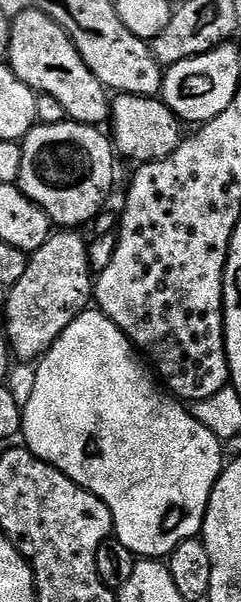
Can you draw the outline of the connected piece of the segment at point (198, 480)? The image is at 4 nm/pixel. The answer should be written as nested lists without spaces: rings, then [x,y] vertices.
[[[88,309],[81,312],[67,326],[65,333],[61,333],[61,337],[57,337],[57,341],[48,349],[47,354],[38,360],[37,366],[39,368],[35,371],[35,384],[31,387],[31,396],[25,399],[22,404],[21,439],[27,450],[31,451],[38,459],[53,465],[61,473],[65,473],[65,477],[69,477],[77,485],[84,487],[86,491],[92,491],[106,505],[111,514],[114,538],[119,539],[121,545],[125,545],[125,549],[129,549],[136,557],[163,561],[172,555],[174,550],[186,539],[194,539],[202,532],[203,518],[207,512],[209,497],[213,493],[215,482],[219,479],[219,474],[223,472],[225,466],[225,452],[224,444],[220,439],[213,433],[209,433],[209,429],[205,429],[205,425],[201,425],[201,421],[197,421],[195,414],[188,408],[186,411],[183,408],[186,406],[180,400],[168,394],[157,382],[156,376],[150,370],[147,372],[143,368],[142,362],[144,363],[144,360],[137,354],[136,348],[126,333],[108,315],[103,314],[98,309]]]

